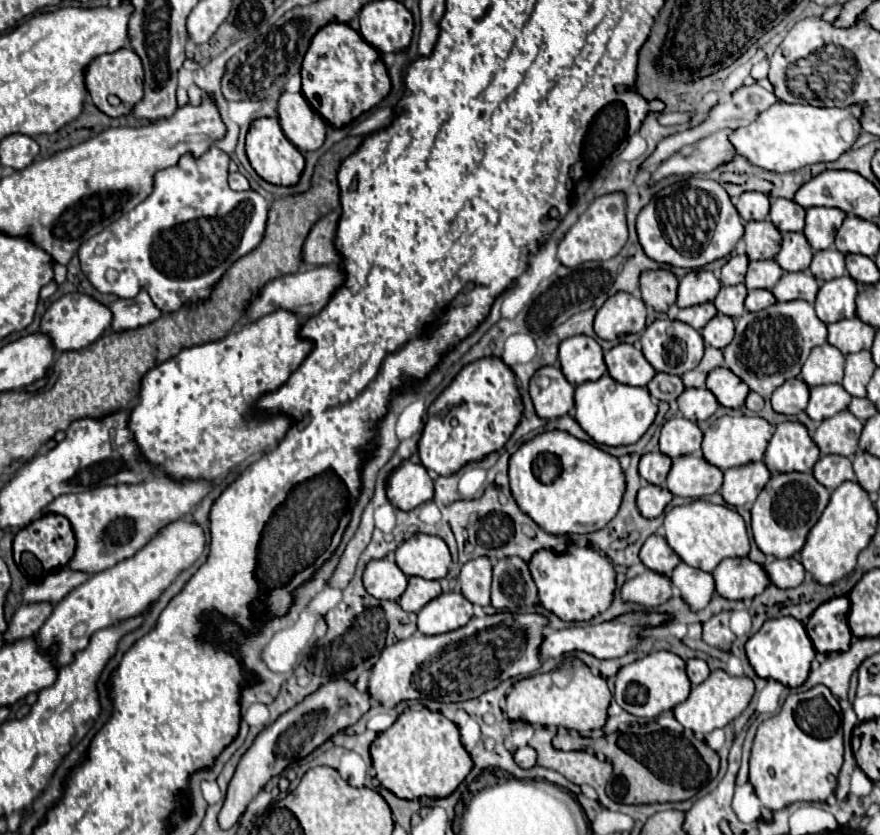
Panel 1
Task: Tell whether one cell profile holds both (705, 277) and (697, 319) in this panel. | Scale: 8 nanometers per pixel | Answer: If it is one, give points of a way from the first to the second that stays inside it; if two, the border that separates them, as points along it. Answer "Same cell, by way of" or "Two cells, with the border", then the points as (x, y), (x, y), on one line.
Two cells, with the border (681, 308), (698, 306), (699, 304), (706, 304), (709, 302), (713, 303)

